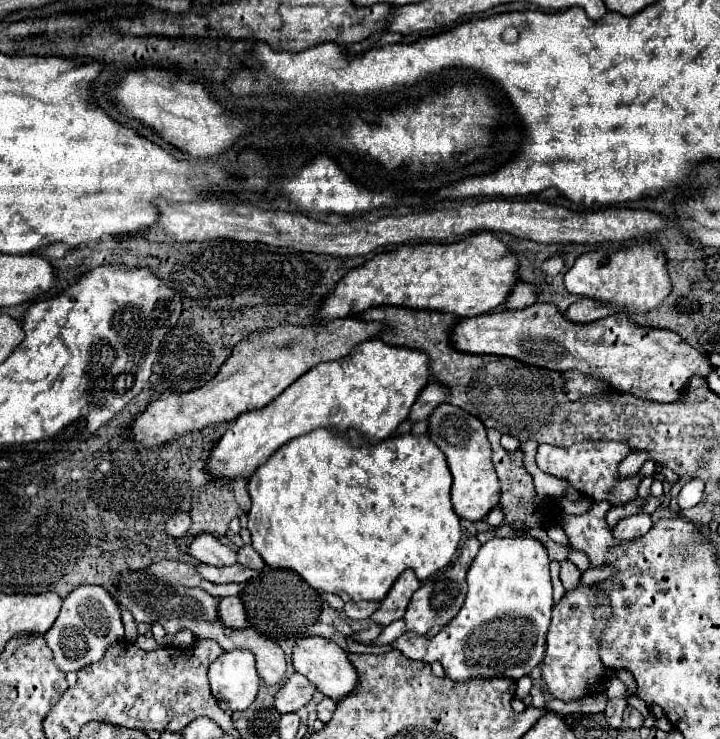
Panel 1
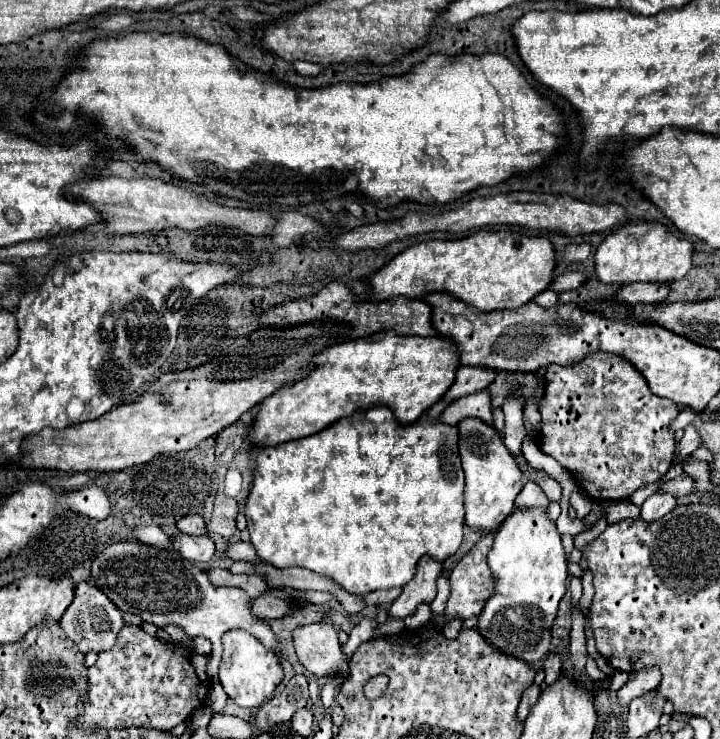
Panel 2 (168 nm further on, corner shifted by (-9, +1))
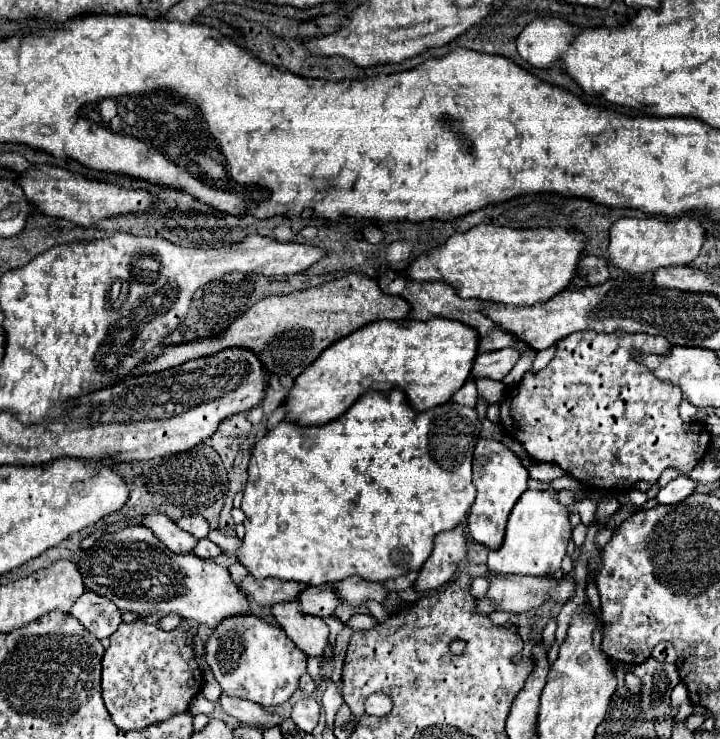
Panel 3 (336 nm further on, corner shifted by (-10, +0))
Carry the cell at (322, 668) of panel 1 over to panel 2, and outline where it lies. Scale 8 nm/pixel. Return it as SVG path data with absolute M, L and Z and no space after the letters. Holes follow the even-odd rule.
M312 623L294 631L294 647L300 663L314 677L348 679L350 663L344 655L338 631L330 623Z

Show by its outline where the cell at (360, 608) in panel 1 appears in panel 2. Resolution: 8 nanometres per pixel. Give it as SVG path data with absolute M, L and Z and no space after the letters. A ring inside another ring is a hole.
M392 587L392 589L386 589L386 591L372 591L362 601L364 601L366 607L386 607L386 605L396 601L400 591L402 591L400 587Z

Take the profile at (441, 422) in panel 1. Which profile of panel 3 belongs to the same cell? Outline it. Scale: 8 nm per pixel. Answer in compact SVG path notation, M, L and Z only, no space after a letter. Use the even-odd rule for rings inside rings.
M479 438L475 446L475 456L473 456L473 484L477 488L477 498L467 516L467 528L475 542L491 550L499 550L505 538L505 526L507 526L511 508L527 490L527 478L529 478L527 468L507 446L495 440Z

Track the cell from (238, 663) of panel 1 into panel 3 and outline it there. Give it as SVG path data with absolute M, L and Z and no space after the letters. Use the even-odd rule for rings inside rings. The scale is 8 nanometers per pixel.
M253 612L223 618L205 642L205 660L223 692L251 700L263 708L287 702L299 688L299 678L307 672L307 656L303 650L279 626Z

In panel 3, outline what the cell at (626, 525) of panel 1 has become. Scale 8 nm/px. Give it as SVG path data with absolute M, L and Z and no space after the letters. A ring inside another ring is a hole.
M679 474L675 480L671 480L665 488L659 490L657 500L659 504L677 504L685 500L689 494L693 494L697 482L691 480L687 474Z

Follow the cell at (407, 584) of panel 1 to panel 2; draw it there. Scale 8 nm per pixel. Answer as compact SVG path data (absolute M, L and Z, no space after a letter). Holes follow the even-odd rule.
M422 557L416 567L416 575L410 583L402 587L400 597L390 605L388 615L406 619L410 617L422 603L432 603L436 597L436 577L442 571L442 563L430 557Z

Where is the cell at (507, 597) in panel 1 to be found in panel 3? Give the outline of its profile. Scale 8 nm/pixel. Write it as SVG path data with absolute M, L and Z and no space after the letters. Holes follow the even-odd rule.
M525 490L515 504L505 532L505 542L499 550L489 552L489 570L495 574L523 576L553 576L565 558L571 540L569 510L557 498L557 490Z

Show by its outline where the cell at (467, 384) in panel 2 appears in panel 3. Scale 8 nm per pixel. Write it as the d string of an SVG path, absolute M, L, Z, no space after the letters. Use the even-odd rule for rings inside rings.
M503 348L499 352L483 352L475 358L475 366L471 376L473 378L493 378L493 380L503 380L511 368L517 364L521 354L515 348Z

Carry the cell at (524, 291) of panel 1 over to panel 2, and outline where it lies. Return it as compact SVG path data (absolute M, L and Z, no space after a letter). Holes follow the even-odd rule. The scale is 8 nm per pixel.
M572 271L572 273L564 273L564 275L558 275L550 281L550 289L554 293L564 293L564 291L570 291L570 289L576 289L584 283L584 275L580 271Z

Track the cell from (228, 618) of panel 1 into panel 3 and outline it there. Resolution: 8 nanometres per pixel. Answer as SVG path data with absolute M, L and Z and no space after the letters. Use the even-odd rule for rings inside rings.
M309 586L301 592L301 598L296 600L302 612L313 616L331 616L335 608L341 604L341 598L333 586Z

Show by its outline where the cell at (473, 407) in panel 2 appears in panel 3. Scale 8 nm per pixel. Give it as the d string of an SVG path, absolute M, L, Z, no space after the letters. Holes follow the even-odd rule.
M477 378L477 390L487 404L495 404L501 396L505 396L505 384L491 378Z

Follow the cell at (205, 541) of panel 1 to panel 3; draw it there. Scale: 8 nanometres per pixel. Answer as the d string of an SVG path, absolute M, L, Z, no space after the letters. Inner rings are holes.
M147 514L147 516L143 516L143 526L147 526L175 554L193 552L193 548L195 548L195 538L189 532L183 532L165 514Z

